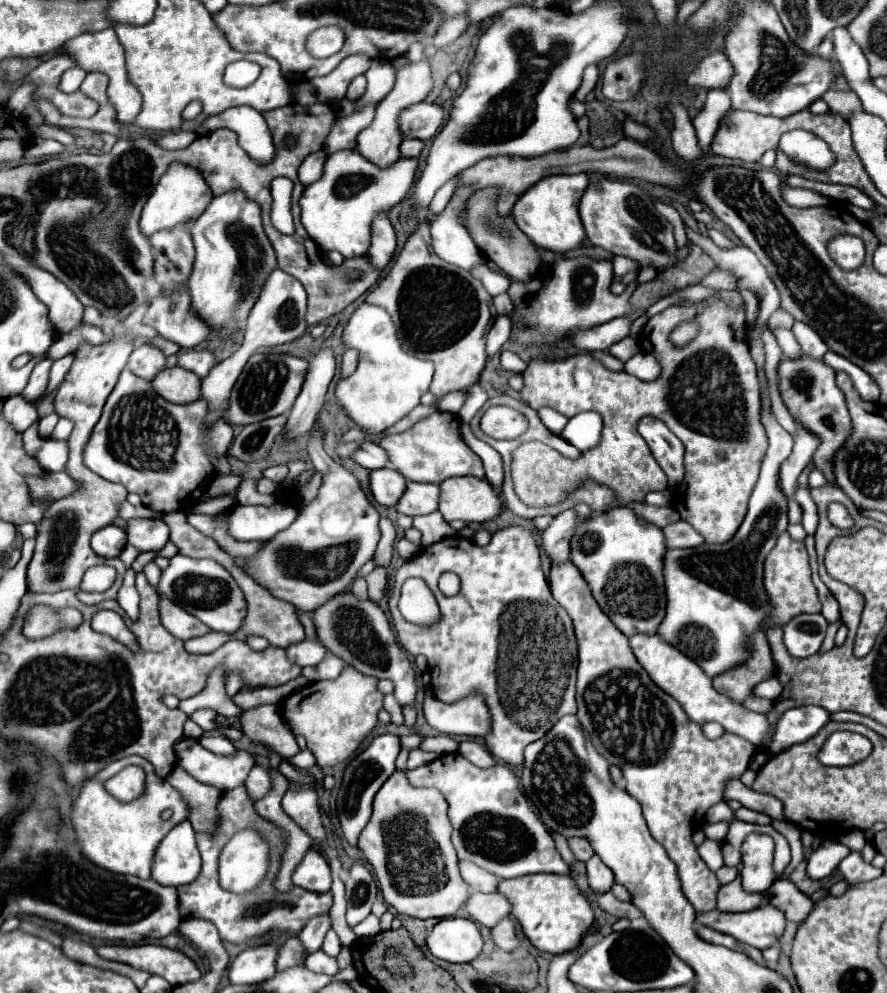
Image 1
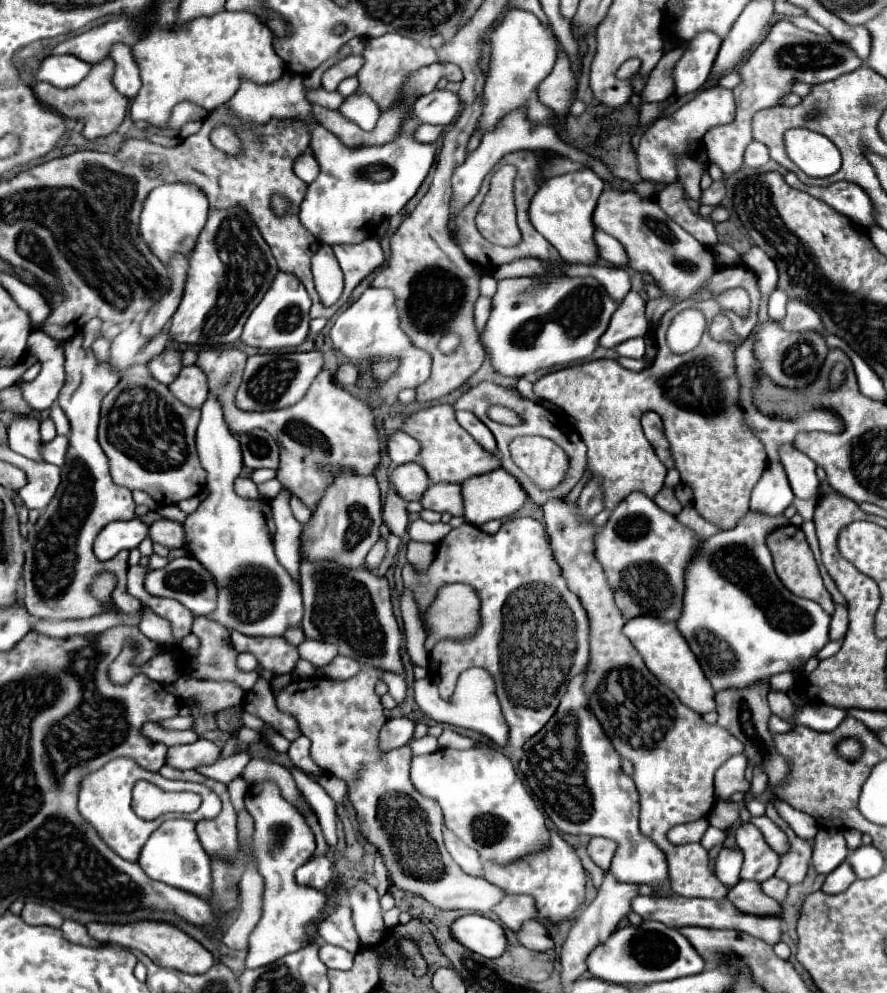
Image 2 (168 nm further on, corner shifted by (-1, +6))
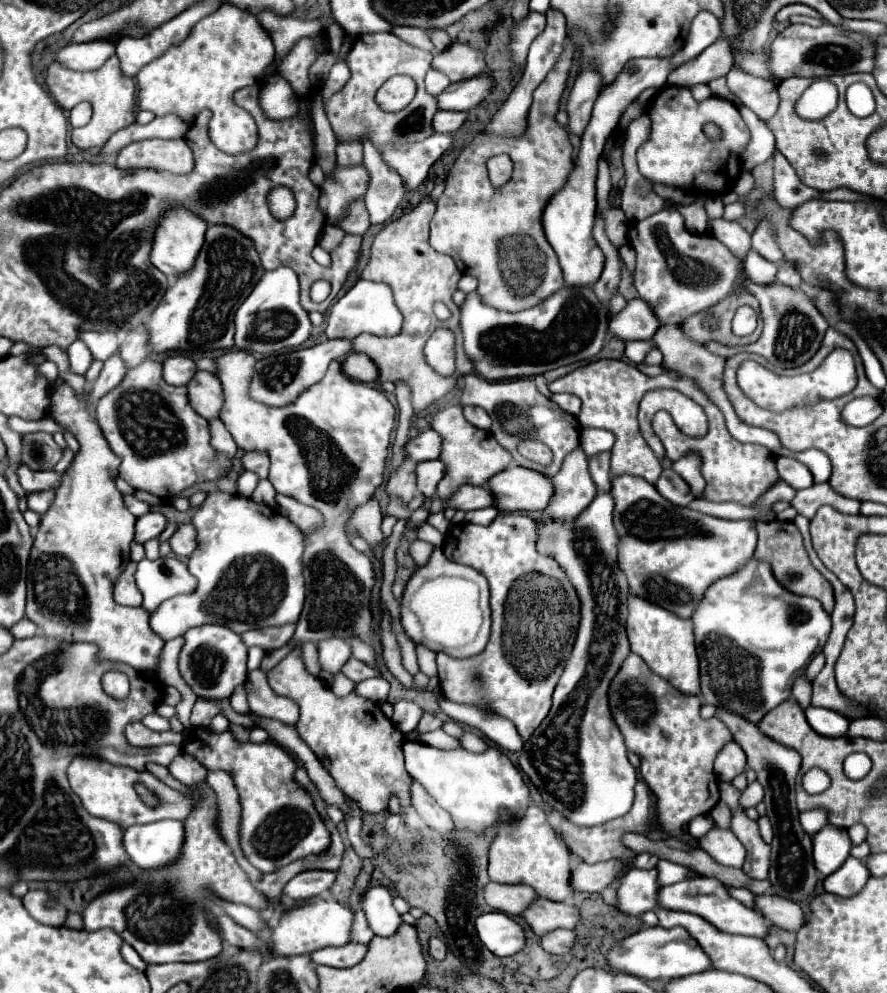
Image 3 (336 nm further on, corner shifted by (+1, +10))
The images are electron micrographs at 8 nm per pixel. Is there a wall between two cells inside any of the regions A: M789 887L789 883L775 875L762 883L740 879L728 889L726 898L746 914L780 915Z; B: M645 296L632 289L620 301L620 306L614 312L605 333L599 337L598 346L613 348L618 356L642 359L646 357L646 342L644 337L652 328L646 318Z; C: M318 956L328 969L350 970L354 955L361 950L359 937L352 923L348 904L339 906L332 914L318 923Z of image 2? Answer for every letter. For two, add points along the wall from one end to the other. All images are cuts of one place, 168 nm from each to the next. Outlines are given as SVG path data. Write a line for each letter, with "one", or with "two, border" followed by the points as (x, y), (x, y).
A: two, border (761, 883), (760, 888), (762, 891), (781, 904)
B: two, border (643, 337), (638, 336), (625, 339), (613, 348)
C: two, border (319, 943), (327, 942), (342, 947), (354, 954)

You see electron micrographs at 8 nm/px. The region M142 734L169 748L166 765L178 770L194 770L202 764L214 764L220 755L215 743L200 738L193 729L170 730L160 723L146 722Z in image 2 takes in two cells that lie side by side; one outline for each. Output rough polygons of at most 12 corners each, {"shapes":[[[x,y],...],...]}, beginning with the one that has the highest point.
{"shapes":[[[146,722],[142,734],[167,747],[187,745],[200,737],[193,729],[170,730]],[[203,738],[168,747],[166,765],[194,770],[214,764],[220,755],[215,743]]]}

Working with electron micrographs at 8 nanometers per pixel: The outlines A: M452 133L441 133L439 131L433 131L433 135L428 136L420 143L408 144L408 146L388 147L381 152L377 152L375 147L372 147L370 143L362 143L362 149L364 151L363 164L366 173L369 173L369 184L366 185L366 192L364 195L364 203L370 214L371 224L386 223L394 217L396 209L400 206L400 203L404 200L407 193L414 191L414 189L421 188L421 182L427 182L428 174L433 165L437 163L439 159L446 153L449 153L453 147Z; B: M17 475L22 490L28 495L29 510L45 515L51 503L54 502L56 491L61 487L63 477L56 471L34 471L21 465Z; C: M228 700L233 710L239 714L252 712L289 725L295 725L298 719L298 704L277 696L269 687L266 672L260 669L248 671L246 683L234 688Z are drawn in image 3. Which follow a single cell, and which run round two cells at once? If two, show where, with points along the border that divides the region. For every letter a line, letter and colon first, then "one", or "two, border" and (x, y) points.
A: two, border (381, 152), (379, 154), (382, 159), (400, 176), (408, 191)
B: two, border (55, 491), (33, 491), (28, 495)
C: two, border (246, 683), (245, 691), (250, 711)

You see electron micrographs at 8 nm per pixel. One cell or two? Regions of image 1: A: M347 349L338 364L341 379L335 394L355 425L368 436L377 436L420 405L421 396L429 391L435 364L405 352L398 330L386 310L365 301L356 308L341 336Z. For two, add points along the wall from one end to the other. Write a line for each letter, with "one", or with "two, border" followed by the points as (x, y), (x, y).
A: two, border (347, 349), (352, 348), (357, 352), (356, 366), (355, 370), (348, 377), (341, 379)

